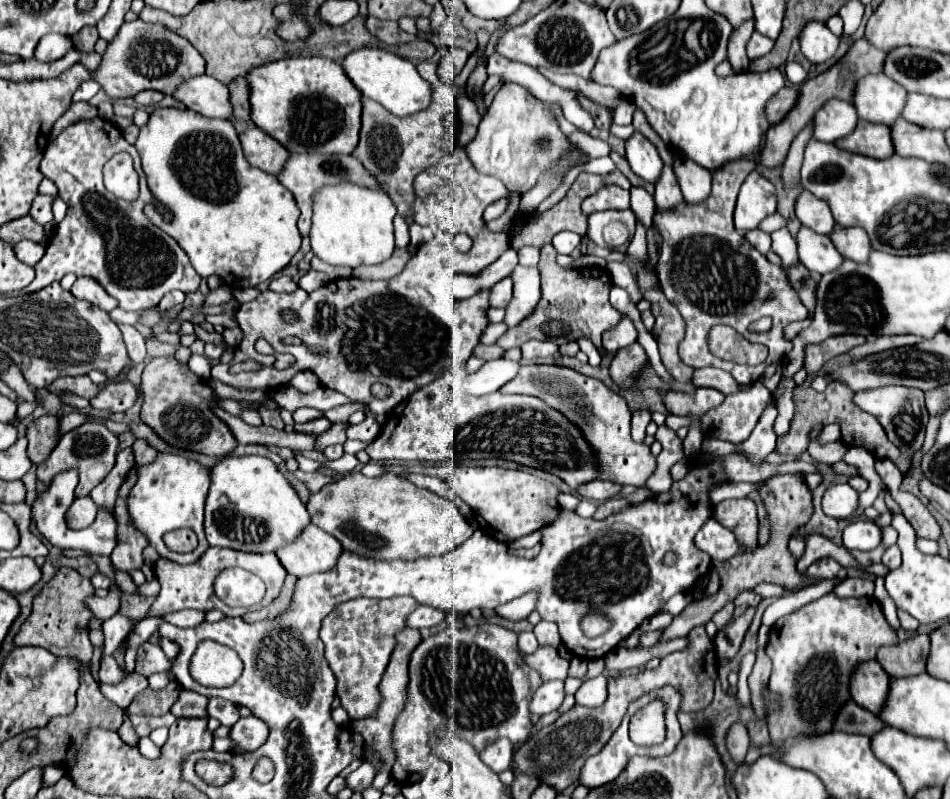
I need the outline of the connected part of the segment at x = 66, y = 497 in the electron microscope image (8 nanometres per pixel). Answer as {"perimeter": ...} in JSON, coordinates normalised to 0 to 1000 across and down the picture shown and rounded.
{"perimeter":[[[72,587],[65,589],[57,597],[59,605],[53,605],[53,610],[48,610],[46,617],[42,617],[34,632],[34,655],[38,657],[40,667],[44,672],[48,672],[51,680],[55,680],[57,685],[63,687],[88,687],[95,695],[116,695],[118,687],[122,685],[122,647],[120,642],[114,640],[103,640],[101,652],[91,660],[91,662],[74,662],[69,657],[69,640],[74,637],[76,627],[80,625],[78,612],[82,607],[82,587]]]}

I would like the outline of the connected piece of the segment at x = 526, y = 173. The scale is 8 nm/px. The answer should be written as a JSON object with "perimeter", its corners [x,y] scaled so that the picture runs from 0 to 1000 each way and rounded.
{"perimeter":[[[531,104],[518,131],[503,156],[499,176],[491,181],[491,191],[505,217],[520,217],[537,242],[558,239],[571,217],[583,214],[589,196],[606,189],[598,171],[589,164],[585,144],[564,124],[554,109]]]}

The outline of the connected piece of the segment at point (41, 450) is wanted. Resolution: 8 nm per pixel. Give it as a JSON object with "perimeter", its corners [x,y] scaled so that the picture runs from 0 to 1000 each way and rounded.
{"perimeter":[[[46,519],[36,524],[29,532],[27,549],[29,549],[29,572],[36,582],[40,582],[42,577],[46,577],[46,572],[51,572],[53,562],[57,562],[61,552],[61,522]]]}

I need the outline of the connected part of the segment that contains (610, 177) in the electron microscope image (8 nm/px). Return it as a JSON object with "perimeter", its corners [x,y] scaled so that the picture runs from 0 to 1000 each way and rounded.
{"perimeter":[[[646,214],[646,217],[640,217],[640,219],[636,219],[636,229],[637,232],[646,230],[655,237],[663,238],[665,232],[653,214]]]}

